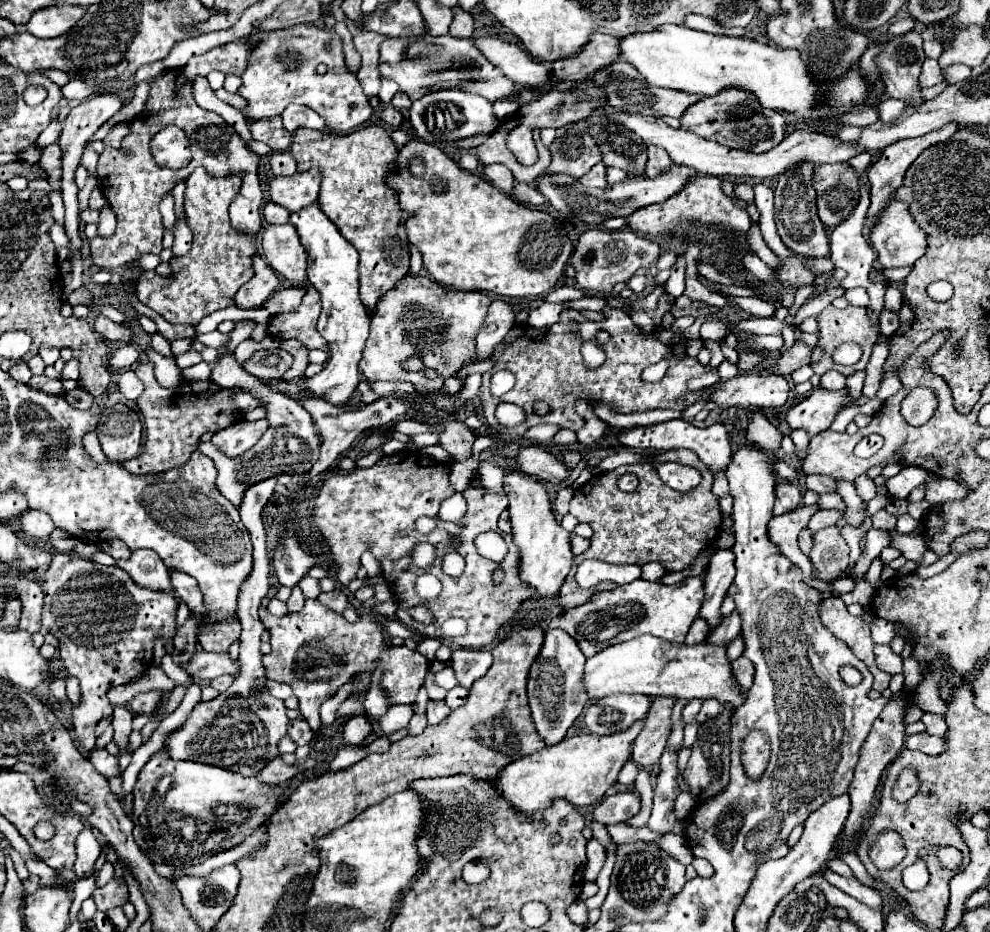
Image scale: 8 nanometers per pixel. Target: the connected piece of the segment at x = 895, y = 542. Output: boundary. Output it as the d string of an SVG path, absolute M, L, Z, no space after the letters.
M916 529L910 535L902 535L898 531L892 531L890 533L890 547L900 549L902 555L910 561L920 561L922 553L926 551L926 543L922 541L922 531L920 529Z

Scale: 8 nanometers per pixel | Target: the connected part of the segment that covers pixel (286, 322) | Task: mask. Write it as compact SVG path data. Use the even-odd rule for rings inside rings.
M310 289L304 295L304 303L296 309L296 315L278 315L268 321L268 333L278 339L298 339L308 349L324 349L324 339L316 331L318 315L320 297Z

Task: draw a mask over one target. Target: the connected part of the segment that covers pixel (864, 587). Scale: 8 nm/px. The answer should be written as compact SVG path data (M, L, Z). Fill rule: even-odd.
M860 577L860 579L856 579L854 591L840 595L840 599L842 599L846 605L850 605L850 603L860 603L862 607L868 607L870 601L872 601L872 595L874 595L874 587L872 587L864 577Z

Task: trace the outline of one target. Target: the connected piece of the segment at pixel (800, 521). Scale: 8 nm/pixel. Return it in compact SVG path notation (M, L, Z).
M800 507L796 509L794 513L786 513L786 515L780 515L780 517L772 517L770 523L768 523L768 535L770 535L770 541L794 563L802 569L804 573L804 581L808 585L812 585L814 589L820 589L820 591L828 591L824 589L826 583L816 583L810 579L810 573L812 573L812 561L808 555L802 555L800 553L800 547L798 547L798 533L808 525L808 519L810 515L816 511L816 507Z

